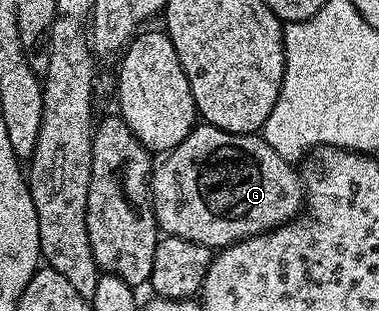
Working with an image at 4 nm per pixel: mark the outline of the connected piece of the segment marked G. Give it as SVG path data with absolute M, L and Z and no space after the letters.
M198 124L193 131L176 148L168 151L165 158L156 163L153 167L152 175L149 179L149 197L153 199L153 215L157 218L158 227L166 235L183 240L191 240L195 244L203 244L210 248L224 248L232 242L241 242L245 238L253 238L256 234L265 234L273 230L276 226L283 226L286 222L292 222L294 218L302 213L305 200L305 187L301 185L301 175L290 163L286 162L275 148L271 148L265 143L264 137L260 133L255 134L232 134L223 132L219 128L208 124Z

